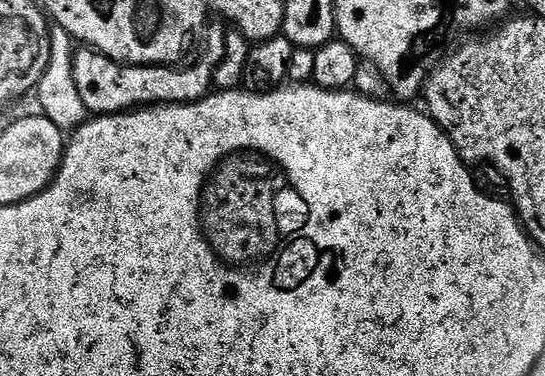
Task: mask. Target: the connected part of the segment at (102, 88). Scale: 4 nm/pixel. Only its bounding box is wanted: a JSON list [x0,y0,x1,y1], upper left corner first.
[74,32,225,116]

